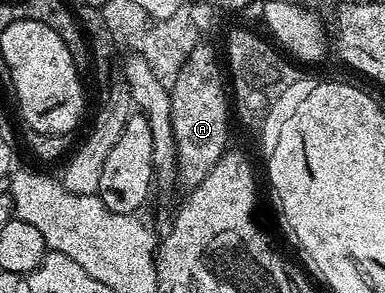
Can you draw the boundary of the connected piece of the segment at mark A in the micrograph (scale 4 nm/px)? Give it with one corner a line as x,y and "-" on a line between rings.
201,42
189,51
170,89
170,122
176,135
175,179
181,180
185,189
197,188
224,156
229,147
228,114
230,118
230,96
226,91
221,57
216,57
208,42

